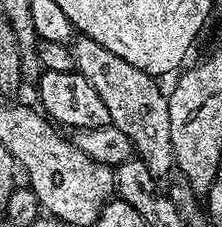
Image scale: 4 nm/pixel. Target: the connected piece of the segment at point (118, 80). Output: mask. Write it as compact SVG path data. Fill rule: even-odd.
M77 34L71 40L72 59L75 70L90 85L94 85L94 93L102 97L102 105L106 105L106 113L110 113L111 126L122 129L126 137L130 137L132 150L139 159L150 169L150 173L157 177L173 174L174 153L170 145L170 109L167 94L162 90L155 78L147 75L142 69L134 69L130 61L122 61L118 53L110 53L98 41L90 37Z

